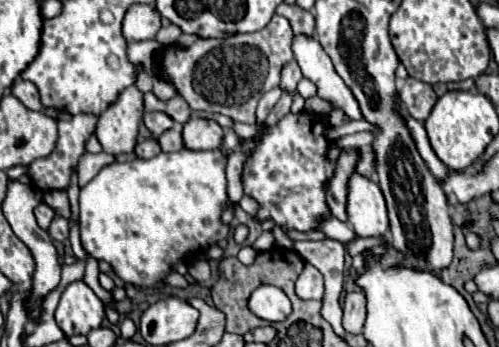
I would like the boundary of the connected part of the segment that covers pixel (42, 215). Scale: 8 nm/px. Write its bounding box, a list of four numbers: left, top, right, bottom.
[34,204,56,230]

